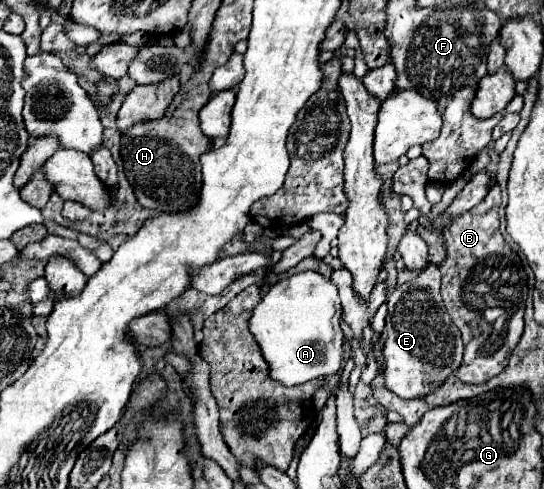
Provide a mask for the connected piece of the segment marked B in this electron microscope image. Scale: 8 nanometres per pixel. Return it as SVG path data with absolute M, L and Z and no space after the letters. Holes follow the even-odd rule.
M494 186L478 206L460 214L444 230L446 258L440 264L442 298L452 322L462 332L464 360L456 376L466 384L484 384L500 374L524 330L524 306L528 296L526 272L518 254L512 252L498 230L498 206L500 188ZM488 308L504 308L504 316L492 324L484 318Z

